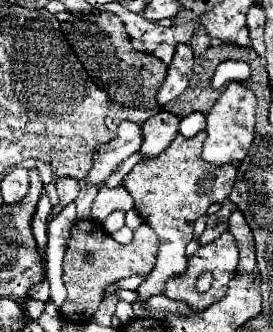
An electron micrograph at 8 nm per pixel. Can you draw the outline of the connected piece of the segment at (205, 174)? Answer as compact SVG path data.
M199 132L193 138L177 134L177 138L157 158L141 160L123 180L123 186L135 200L135 210L145 220L145 224L149 224L157 232L161 240L157 266L137 290L141 302L147 302L151 296L163 294L165 280L185 270L185 246L193 238L195 220L203 216L211 204L227 200L235 184L237 170L233 166L209 166L201 160L203 140L205 132Z

